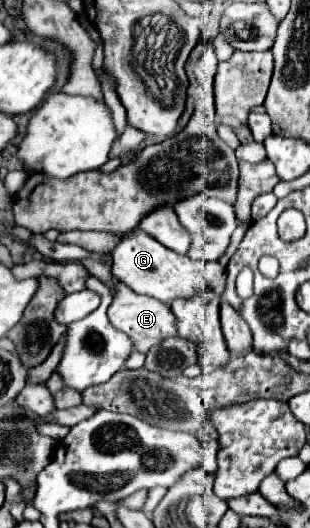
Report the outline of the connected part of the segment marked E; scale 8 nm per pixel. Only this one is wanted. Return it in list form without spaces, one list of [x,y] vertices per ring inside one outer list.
[[[114,281],[114,289],[116,289],[116,295],[114,295],[114,301],[112,301],[110,311],[108,311],[110,323],[118,331],[126,333],[130,337],[130,341],[134,341],[136,351],[146,353],[152,345],[158,345],[158,341],[176,335],[174,315],[170,313],[170,307],[166,303],[152,299],[152,297],[146,297],[146,295],[138,295],[130,287],[122,285],[120,281]]]

